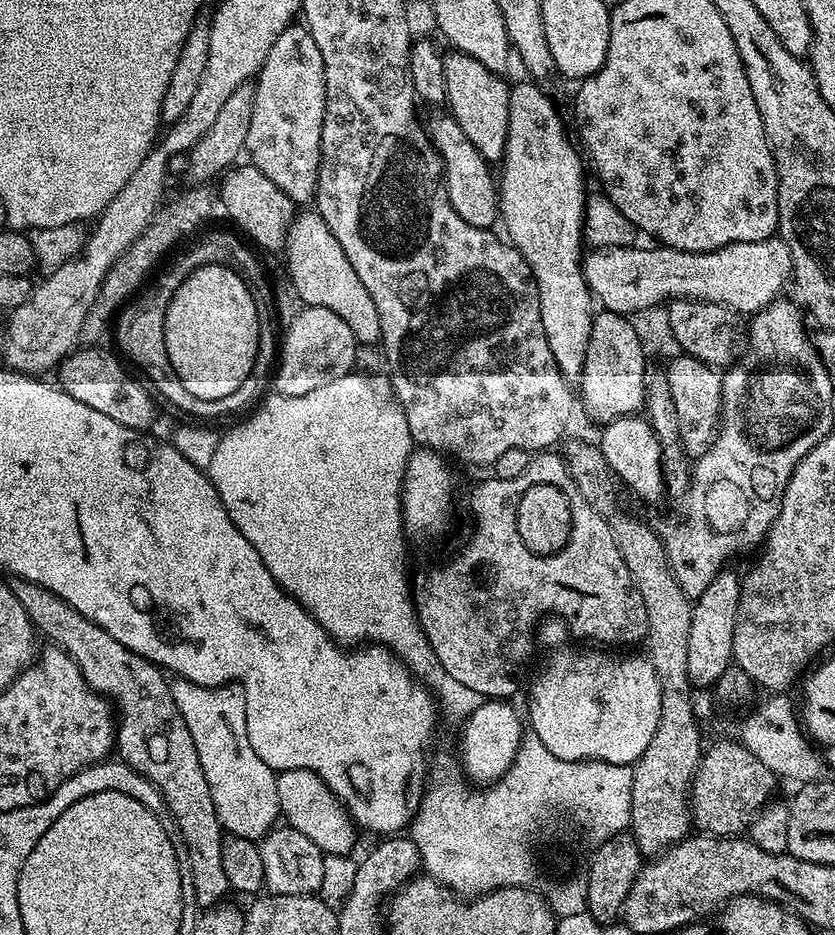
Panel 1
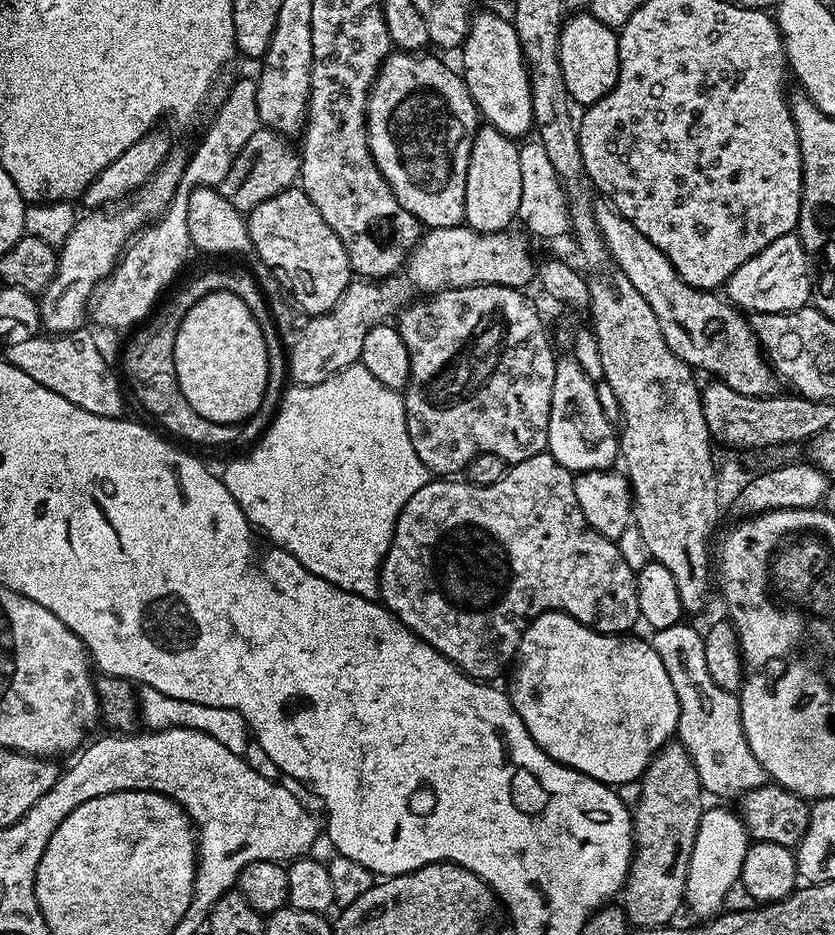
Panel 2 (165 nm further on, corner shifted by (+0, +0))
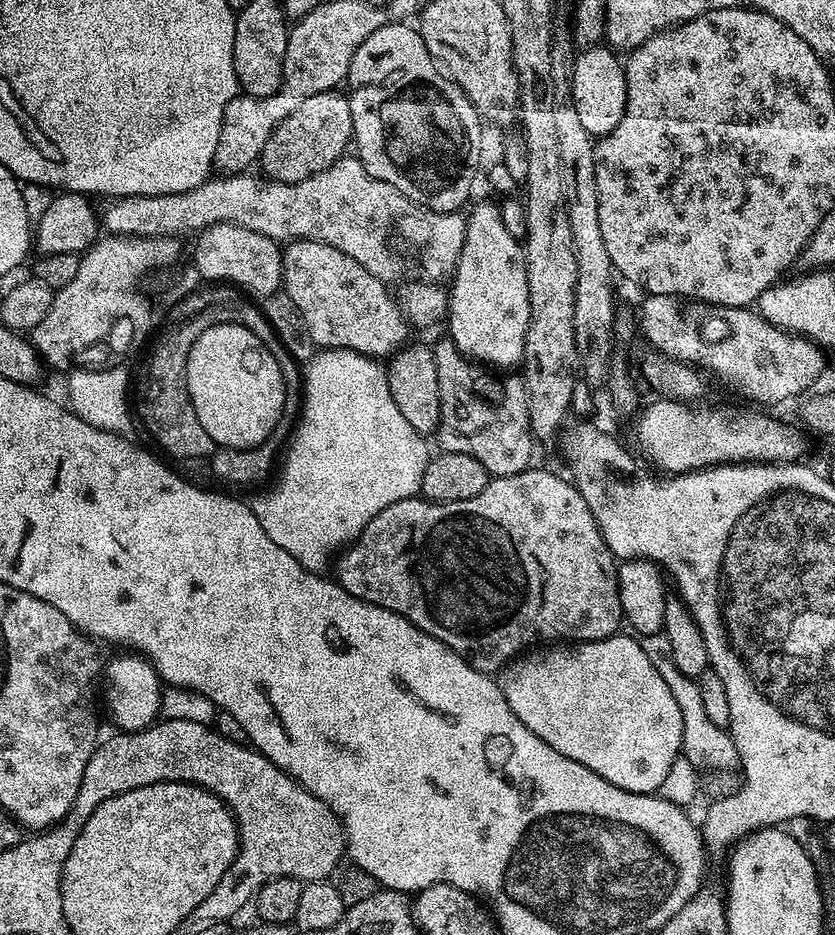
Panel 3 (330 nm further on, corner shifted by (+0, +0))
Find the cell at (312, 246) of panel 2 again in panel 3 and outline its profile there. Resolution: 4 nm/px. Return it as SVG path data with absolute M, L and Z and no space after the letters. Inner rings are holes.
M294 240L285 243L282 251L282 290L290 296L294 306L301 312L316 346L321 349L344 348L365 358L371 356L391 358L409 343L410 325L404 309L400 307L397 297L393 293L392 296L388 293L389 285L385 281L374 278L374 274L370 274L366 266L358 266L358 262L342 254L342 250L317 240Z

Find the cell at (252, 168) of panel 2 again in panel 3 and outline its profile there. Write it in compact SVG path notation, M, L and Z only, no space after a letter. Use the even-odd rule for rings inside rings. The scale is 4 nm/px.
M333 90L314 94L285 118L266 138L266 146L258 161L258 168L267 179L293 184L302 182L338 162L353 143L350 102L343 91Z

